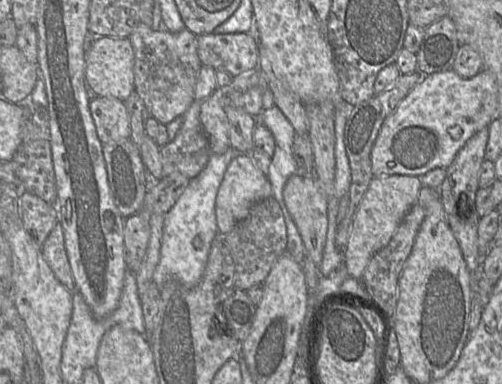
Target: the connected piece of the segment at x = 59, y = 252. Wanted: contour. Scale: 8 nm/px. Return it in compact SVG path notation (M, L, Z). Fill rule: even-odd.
M58 221L42 245L42 254L56 279L68 290L76 291L67 256L62 225Z

